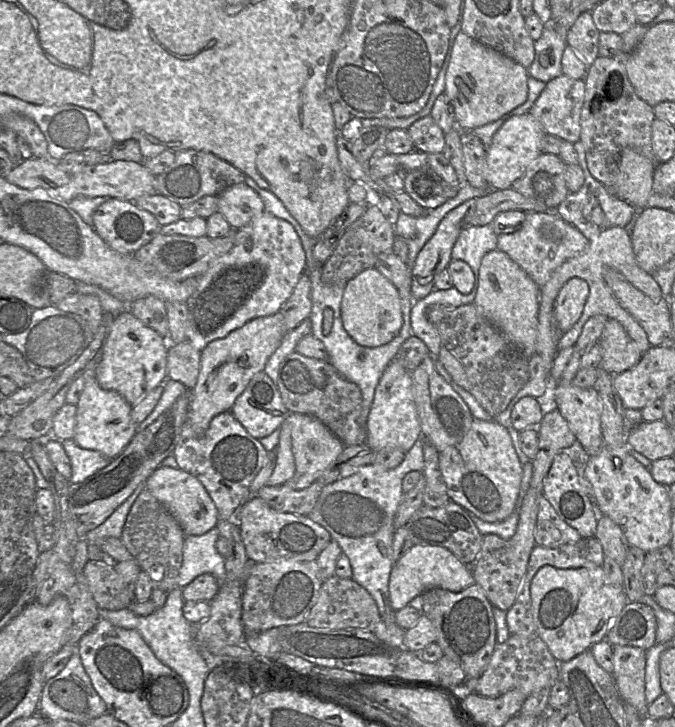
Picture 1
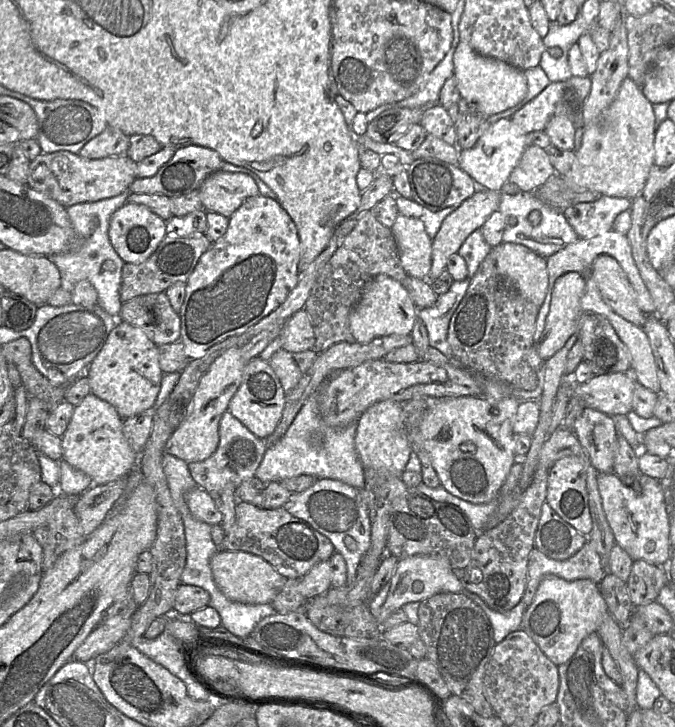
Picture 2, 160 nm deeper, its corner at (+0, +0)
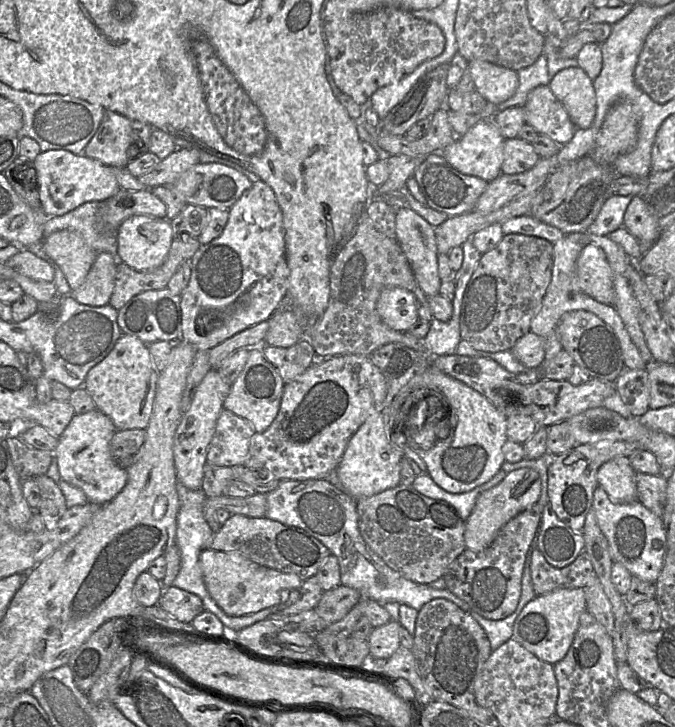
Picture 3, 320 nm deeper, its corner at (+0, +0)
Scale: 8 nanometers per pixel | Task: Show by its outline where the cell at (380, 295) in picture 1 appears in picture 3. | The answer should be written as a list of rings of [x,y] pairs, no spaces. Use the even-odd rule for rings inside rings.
[[[403,288],[384,289],[376,310],[383,323],[395,331],[406,332],[419,319],[413,291]]]

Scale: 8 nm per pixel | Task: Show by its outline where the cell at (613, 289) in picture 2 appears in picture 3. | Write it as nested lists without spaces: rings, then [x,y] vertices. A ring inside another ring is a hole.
[[[588,244],[581,251],[576,263],[576,290],[600,303],[613,305],[613,272],[600,247]]]

